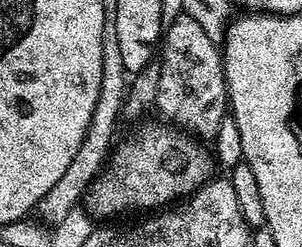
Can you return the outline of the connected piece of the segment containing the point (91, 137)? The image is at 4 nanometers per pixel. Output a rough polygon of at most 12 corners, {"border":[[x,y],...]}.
{"border":[[106,43],[98,105],[82,149],[40,199],[55,225],[79,208],[114,150],[130,73]]}

